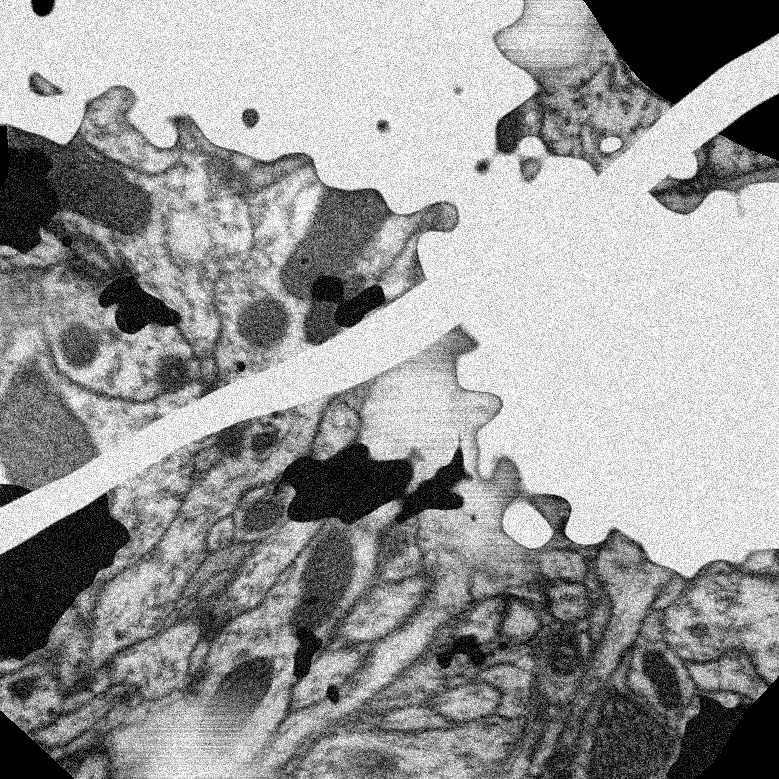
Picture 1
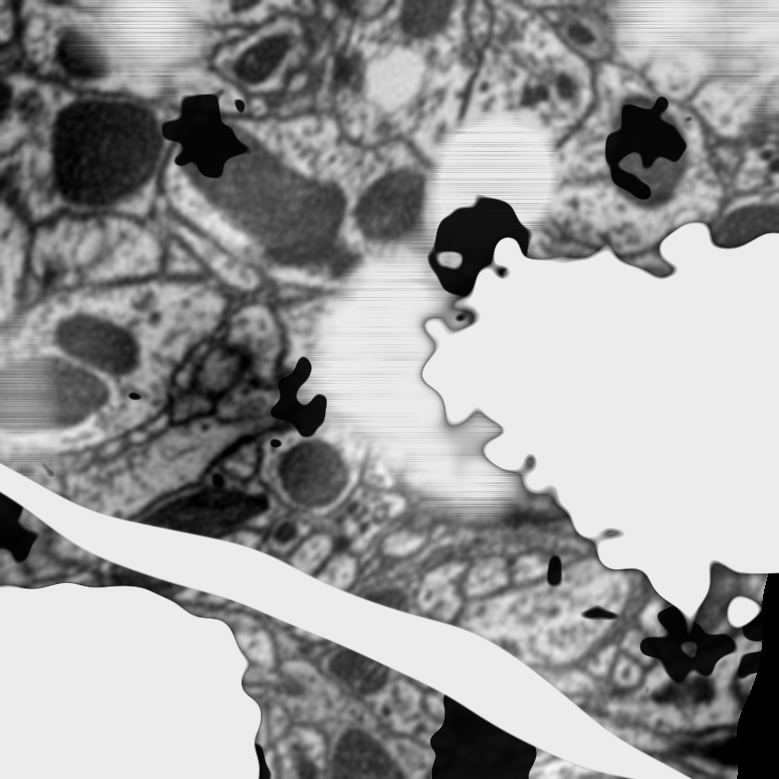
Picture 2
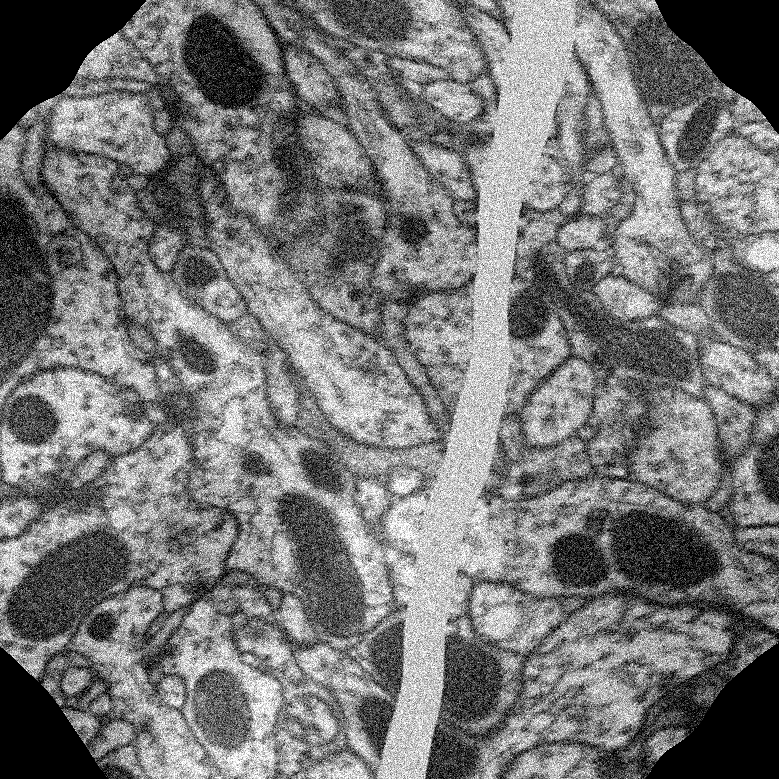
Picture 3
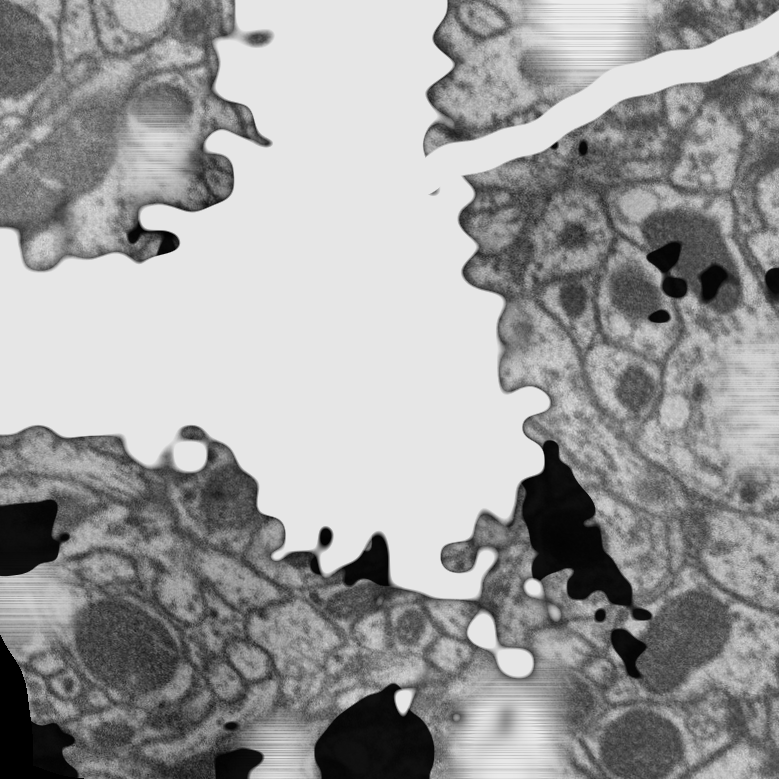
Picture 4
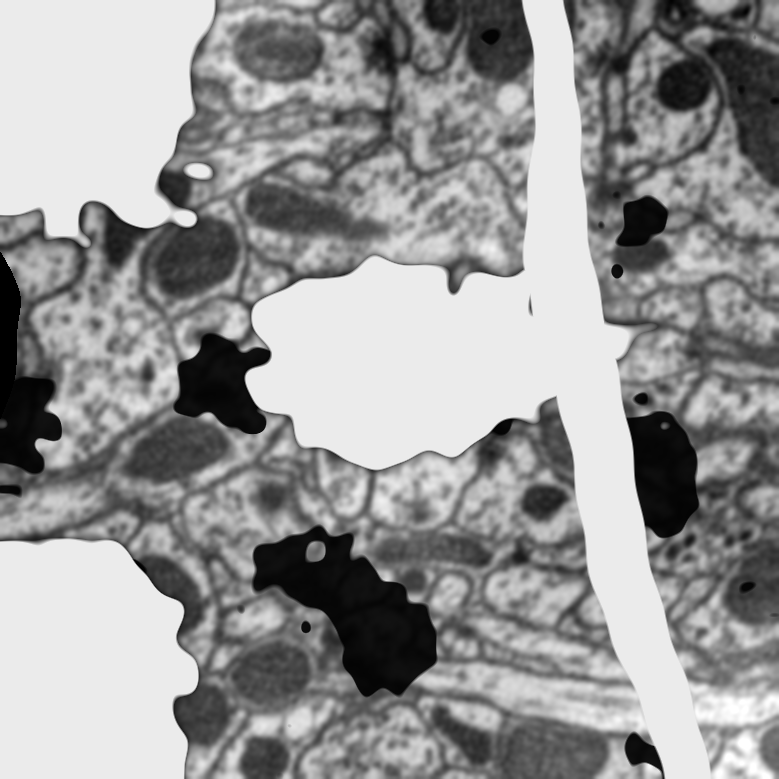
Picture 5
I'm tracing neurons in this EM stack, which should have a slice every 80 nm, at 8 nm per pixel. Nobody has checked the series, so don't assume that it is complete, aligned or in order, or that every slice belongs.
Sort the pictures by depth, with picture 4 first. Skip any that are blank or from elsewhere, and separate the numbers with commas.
4, 5, 3, 1, 2

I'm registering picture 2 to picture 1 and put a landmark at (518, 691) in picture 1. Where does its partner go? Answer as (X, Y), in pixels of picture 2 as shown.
(438, 605)

